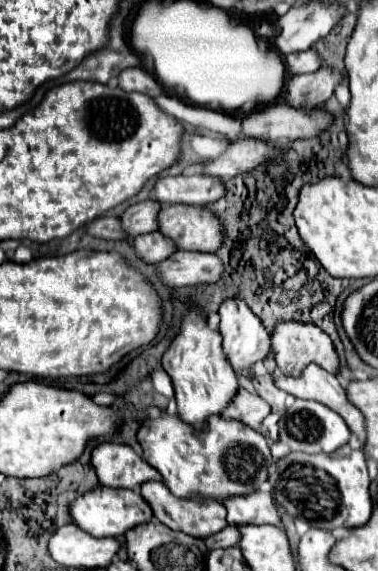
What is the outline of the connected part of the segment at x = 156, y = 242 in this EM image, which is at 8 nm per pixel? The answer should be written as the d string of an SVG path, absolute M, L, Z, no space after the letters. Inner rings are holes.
M150 232L150 234L136 236L134 242L132 242L132 248L134 248L136 256L146 264L162 262L176 250L172 246L172 242L168 238L164 238L160 232Z

